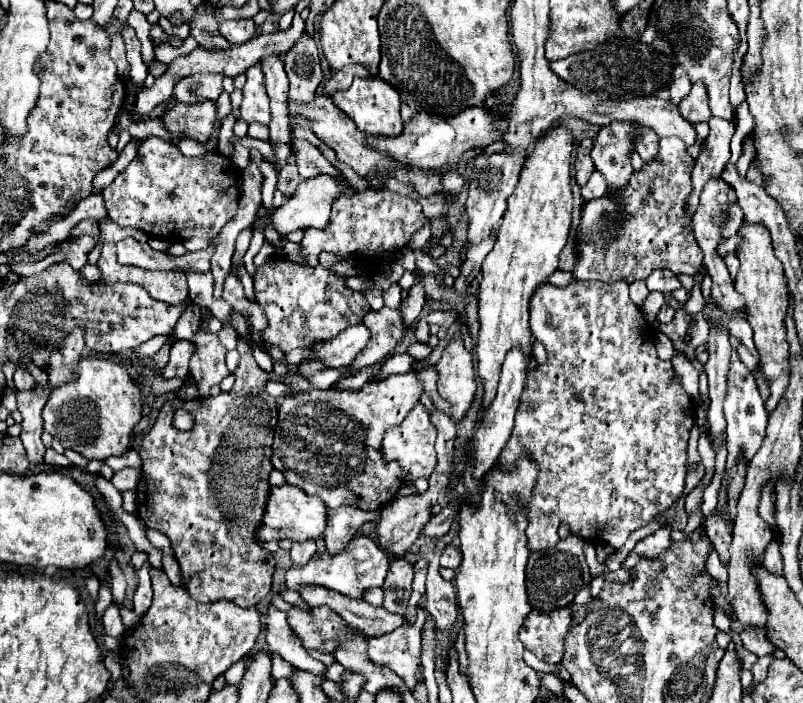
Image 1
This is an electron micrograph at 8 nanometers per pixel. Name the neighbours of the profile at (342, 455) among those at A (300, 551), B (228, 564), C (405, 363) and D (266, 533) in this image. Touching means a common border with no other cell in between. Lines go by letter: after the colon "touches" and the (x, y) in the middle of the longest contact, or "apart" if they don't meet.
A: apart
B: touches (273, 437)
C: touches (396, 374)
D: touches (308, 494)

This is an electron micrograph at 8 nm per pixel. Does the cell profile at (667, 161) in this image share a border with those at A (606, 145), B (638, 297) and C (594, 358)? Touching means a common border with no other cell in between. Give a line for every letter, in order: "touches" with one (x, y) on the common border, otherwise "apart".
A: touches (622, 190)
B: touches (637, 280)
C: touches (603, 281)

